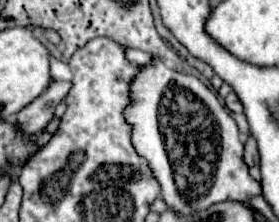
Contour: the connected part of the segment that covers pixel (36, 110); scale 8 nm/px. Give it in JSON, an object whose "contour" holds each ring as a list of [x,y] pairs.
{"contour":[[[53,81],[35,101],[31,101],[25,109],[21,109],[17,113],[21,135],[29,139],[31,135],[43,131],[45,125],[53,119],[53,109],[63,101],[69,89],[71,89],[69,81]]]}

